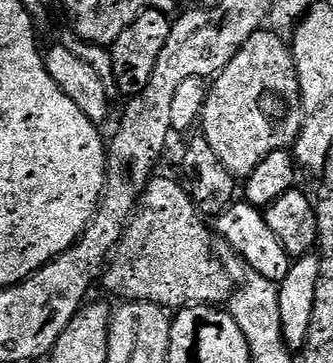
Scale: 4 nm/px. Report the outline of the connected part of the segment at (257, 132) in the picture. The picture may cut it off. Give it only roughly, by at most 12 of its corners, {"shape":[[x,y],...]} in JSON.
{"shape":[[262,27],[208,86],[200,132],[230,175],[294,146],[290,42]]}

